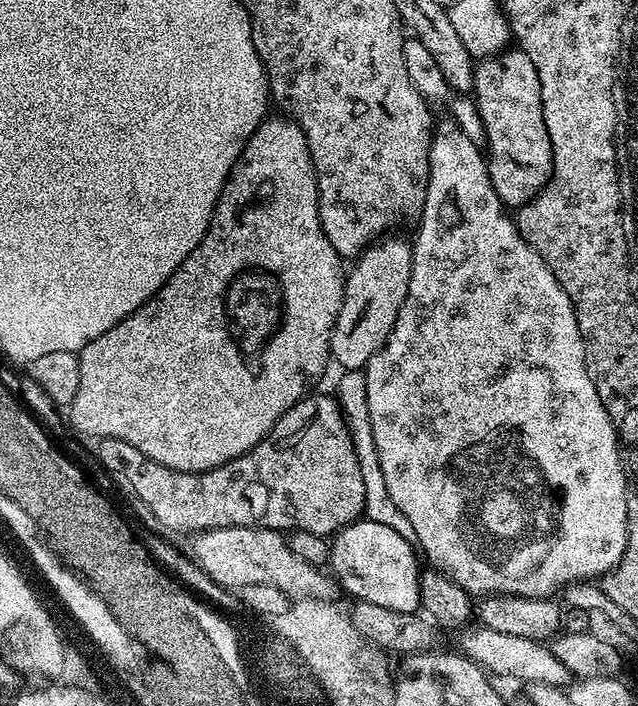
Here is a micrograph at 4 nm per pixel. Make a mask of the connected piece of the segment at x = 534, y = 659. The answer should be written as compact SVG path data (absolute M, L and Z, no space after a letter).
M483 626L469 627L461 636L464 637L461 638L460 645L458 645L459 651L463 655L469 656L475 664L480 665L485 672L493 677L509 676L512 680L524 680L525 685L546 683L564 686L569 683L570 673L566 666L543 643L517 635L504 634L501 631Z

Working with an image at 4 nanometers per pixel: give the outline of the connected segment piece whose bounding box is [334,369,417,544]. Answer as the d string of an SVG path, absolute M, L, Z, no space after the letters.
M345 369L339 373L341 376L334 392L340 407L343 410L344 420L347 422L348 433L354 442L354 450L358 457L358 466L365 483L366 502L364 503L364 516L372 522L381 523L390 530L397 531L406 541L416 543L417 534L410 518L398 508L387 491L386 478L383 477L382 466L378 459L378 450L374 443L373 422L370 421L370 408L367 401L366 376L363 369Z

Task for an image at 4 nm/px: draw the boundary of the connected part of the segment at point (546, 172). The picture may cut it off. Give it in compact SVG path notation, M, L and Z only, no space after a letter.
M509 47L499 55L481 59L475 65L475 96L476 108L480 111L481 122L484 123L484 136L488 139L486 159L490 182L500 201L509 209L515 210L533 200L552 175L552 147L542 114L542 90L538 82L538 70L534 70L534 62L530 62L530 58L526 58L526 54L519 47Z

